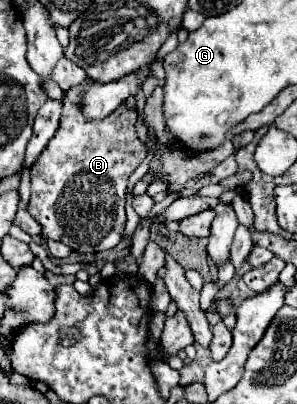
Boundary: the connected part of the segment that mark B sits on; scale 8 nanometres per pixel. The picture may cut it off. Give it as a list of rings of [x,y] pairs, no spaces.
[[[85,84],[71,88],[65,94],[63,118],[59,130],[31,168],[31,198],[27,204],[27,212],[41,224],[43,240],[63,242],[79,254],[95,254],[95,252],[111,250],[121,242],[123,228],[125,228],[127,180],[135,172],[135,168],[145,160],[147,150],[143,142],[137,138],[137,130],[135,130],[137,112],[129,110],[125,104],[121,104],[105,120],[85,122],[83,114],[79,112],[79,98],[83,88]]]

